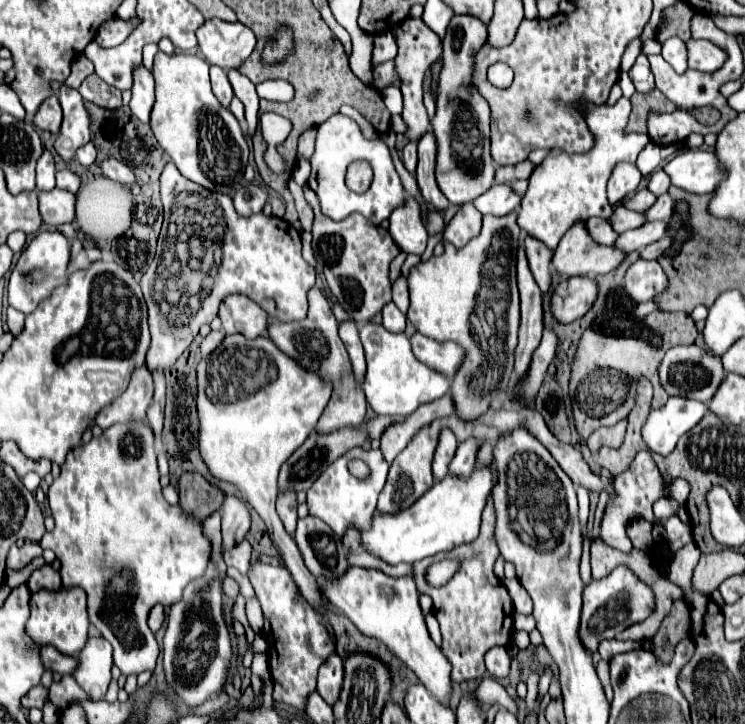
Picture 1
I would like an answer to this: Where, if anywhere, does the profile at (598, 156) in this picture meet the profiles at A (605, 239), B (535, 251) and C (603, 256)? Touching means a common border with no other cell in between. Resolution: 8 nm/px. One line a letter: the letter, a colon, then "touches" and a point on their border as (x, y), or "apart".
A: touches (595, 216)
B: touches (540, 240)
C: touches (565, 233)

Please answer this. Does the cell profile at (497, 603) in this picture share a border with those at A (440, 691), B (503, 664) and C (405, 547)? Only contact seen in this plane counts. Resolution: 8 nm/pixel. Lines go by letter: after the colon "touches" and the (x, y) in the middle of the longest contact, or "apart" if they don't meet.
A: touches (448, 664)
B: touches (485, 654)
C: touches (462, 543)

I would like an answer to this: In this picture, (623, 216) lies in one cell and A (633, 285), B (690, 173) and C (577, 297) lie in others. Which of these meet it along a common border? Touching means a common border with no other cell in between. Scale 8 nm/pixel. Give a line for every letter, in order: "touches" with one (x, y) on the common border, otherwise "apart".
A: apart
B: apart
C: apart

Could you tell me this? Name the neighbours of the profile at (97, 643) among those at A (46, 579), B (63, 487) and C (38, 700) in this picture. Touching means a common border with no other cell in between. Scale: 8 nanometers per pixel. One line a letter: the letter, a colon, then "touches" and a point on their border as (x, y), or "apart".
A: apart
B: touches (108, 644)
C: apart

